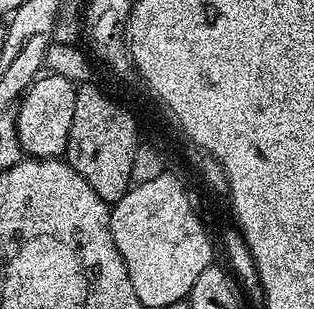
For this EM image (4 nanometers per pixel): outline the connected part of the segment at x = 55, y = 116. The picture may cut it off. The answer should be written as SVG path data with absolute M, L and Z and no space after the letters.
M48 72L32 81L17 105L17 135L28 158L62 158L67 152L69 127L73 127L73 103L77 85L59 74Z

